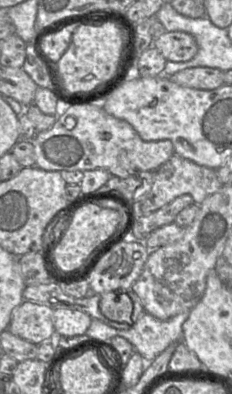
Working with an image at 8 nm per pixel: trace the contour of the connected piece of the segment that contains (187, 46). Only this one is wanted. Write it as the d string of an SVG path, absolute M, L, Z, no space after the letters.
M165 32L153 41L154 46L167 61L185 62L191 60L198 51L195 38L186 32Z

